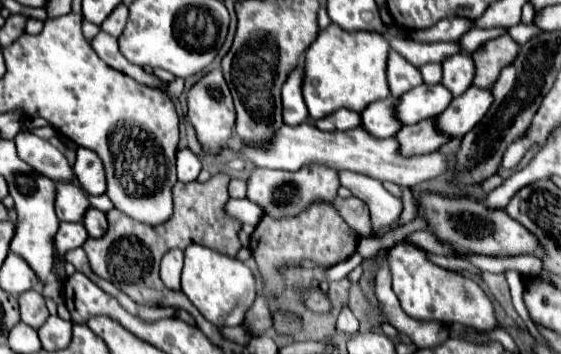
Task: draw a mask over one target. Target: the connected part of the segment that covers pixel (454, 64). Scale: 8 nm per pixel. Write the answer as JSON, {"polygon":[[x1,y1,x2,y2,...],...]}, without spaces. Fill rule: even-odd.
{"polygon":[[456,53,454,57,446,57,446,61,442,61,444,67,444,77,442,77,442,85,452,93,452,97,462,95,474,77,474,63,470,57]]}

